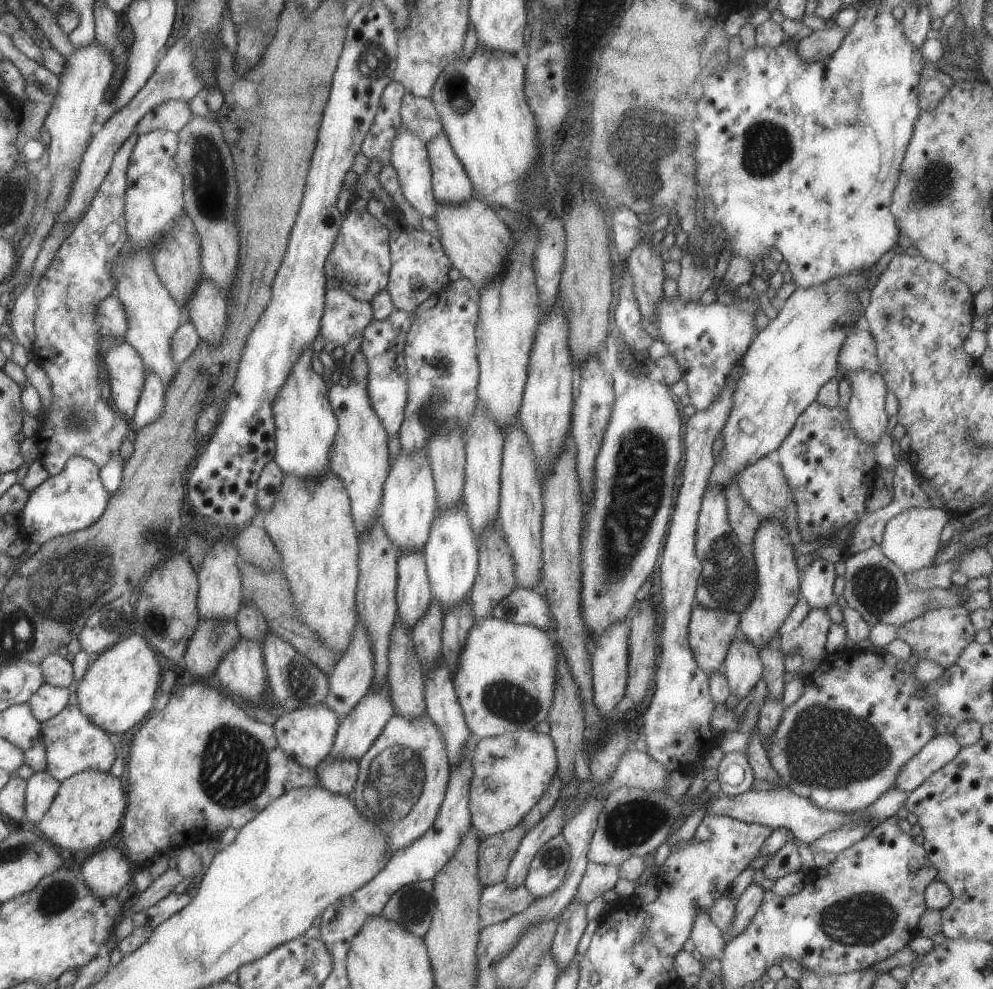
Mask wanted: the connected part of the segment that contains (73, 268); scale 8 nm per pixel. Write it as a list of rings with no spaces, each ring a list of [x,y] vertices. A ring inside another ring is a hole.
[[[133,130],[121,143],[85,214],[81,220],[76,222],[69,236],[63,239],[60,248],[55,252],[55,256],[39,280],[35,288],[37,310],[33,314],[35,336],[33,346],[30,348],[34,361],[47,375],[51,383],[51,394],[53,394],[49,413],[38,422],[35,434],[32,436],[32,441],[38,450],[37,459],[48,472],[48,476],[61,472],[69,456],[81,456],[92,460],[98,466],[99,480],[109,494],[119,488],[124,462],[119,446],[121,446],[121,440],[130,437],[131,434],[122,414],[111,407],[111,404],[101,396],[101,388],[99,388],[99,371],[103,369],[100,364],[101,358],[99,358],[101,344],[99,344],[99,334],[97,334],[99,324],[93,320],[93,310],[109,294],[114,294],[115,286],[109,276],[109,268],[115,264],[120,252],[127,247],[128,236],[125,230],[125,216],[123,216],[125,189],[127,188],[126,170],[129,166],[129,155],[135,146],[137,137],[137,132]]]

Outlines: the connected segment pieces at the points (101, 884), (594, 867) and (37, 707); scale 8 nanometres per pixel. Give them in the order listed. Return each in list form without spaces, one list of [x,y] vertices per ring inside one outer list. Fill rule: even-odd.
[[[105,847],[95,854],[91,855],[81,865],[80,876],[85,882],[85,886],[93,892],[97,898],[105,898],[105,896],[116,896],[119,890],[131,880],[134,867],[127,860],[123,850],[117,850],[112,847]]]
[[[587,862],[585,872],[577,885],[575,900],[589,904],[595,897],[601,897],[605,891],[612,889],[619,878],[618,866],[613,864],[595,864]]]
[[[43,683],[28,700],[33,718],[41,723],[55,716],[67,705],[69,691],[68,687],[54,687]]]

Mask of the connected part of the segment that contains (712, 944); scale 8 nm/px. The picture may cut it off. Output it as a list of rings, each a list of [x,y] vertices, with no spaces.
[[[699,910],[695,914],[688,938],[691,938],[695,950],[701,954],[703,959],[710,960],[720,957],[724,947],[723,936],[706,912]]]

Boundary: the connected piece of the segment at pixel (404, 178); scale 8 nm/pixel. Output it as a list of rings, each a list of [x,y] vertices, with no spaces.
[[[399,126],[397,134],[395,134],[393,142],[391,142],[389,162],[395,169],[403,198],[407,200],[419,216],[433,219],[433,214],[435,214],[435,197],[431,188],[431,169],[425,144],[417,136],[413,136],[413,132],[409,132],[409,128]]]

